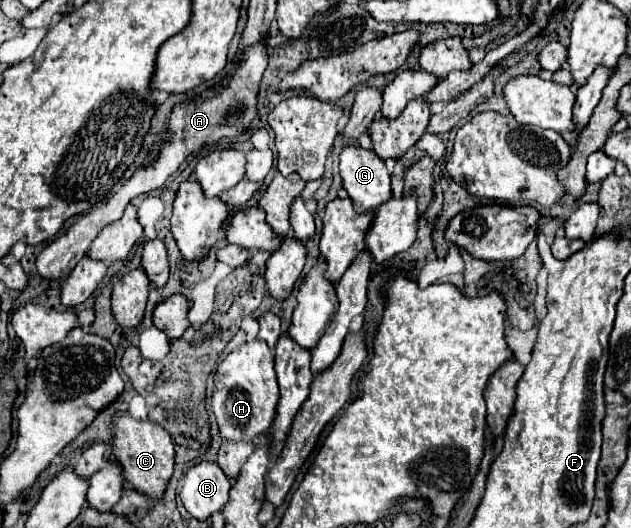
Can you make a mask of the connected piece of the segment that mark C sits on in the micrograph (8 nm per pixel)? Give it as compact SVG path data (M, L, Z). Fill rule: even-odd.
M127 412L113 416L113 454L125 468L125 478L139 494L161 500L175 468L175 448L171 436L153 422L141 422Z

